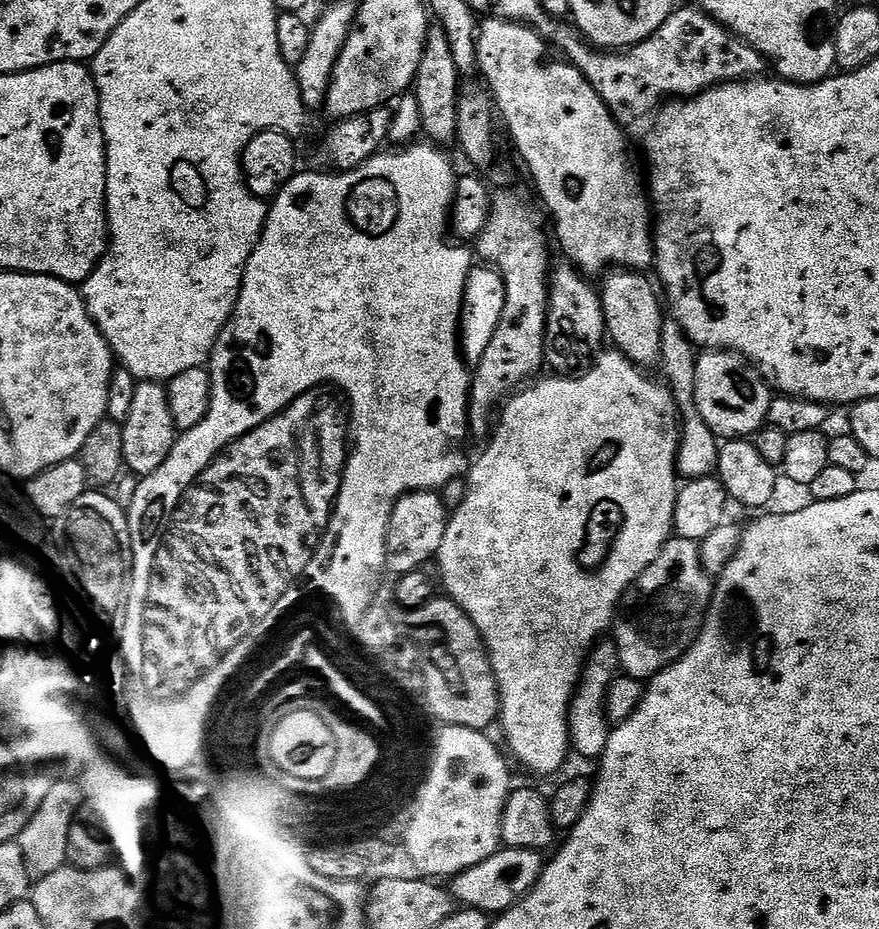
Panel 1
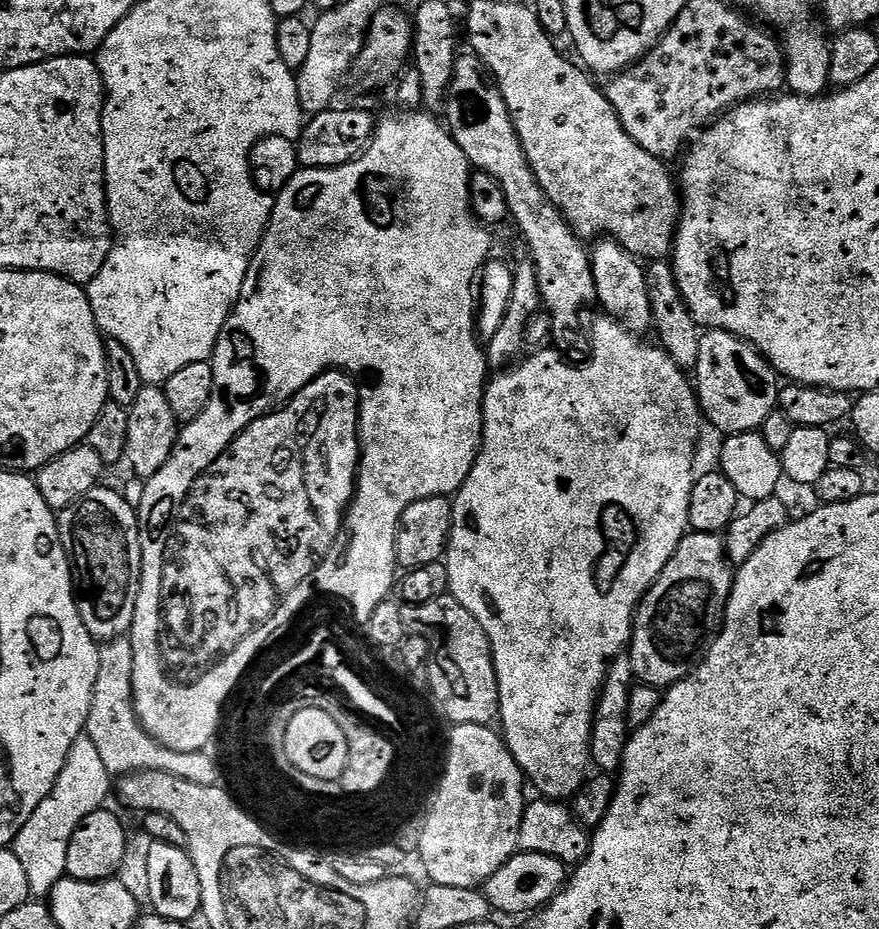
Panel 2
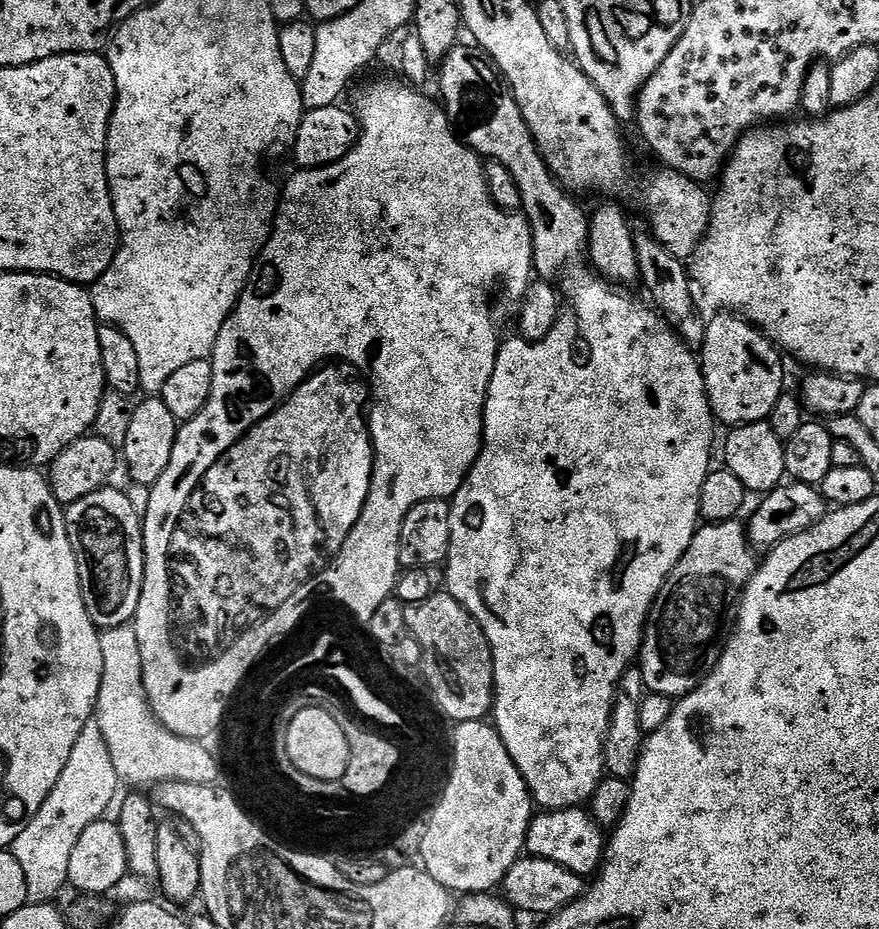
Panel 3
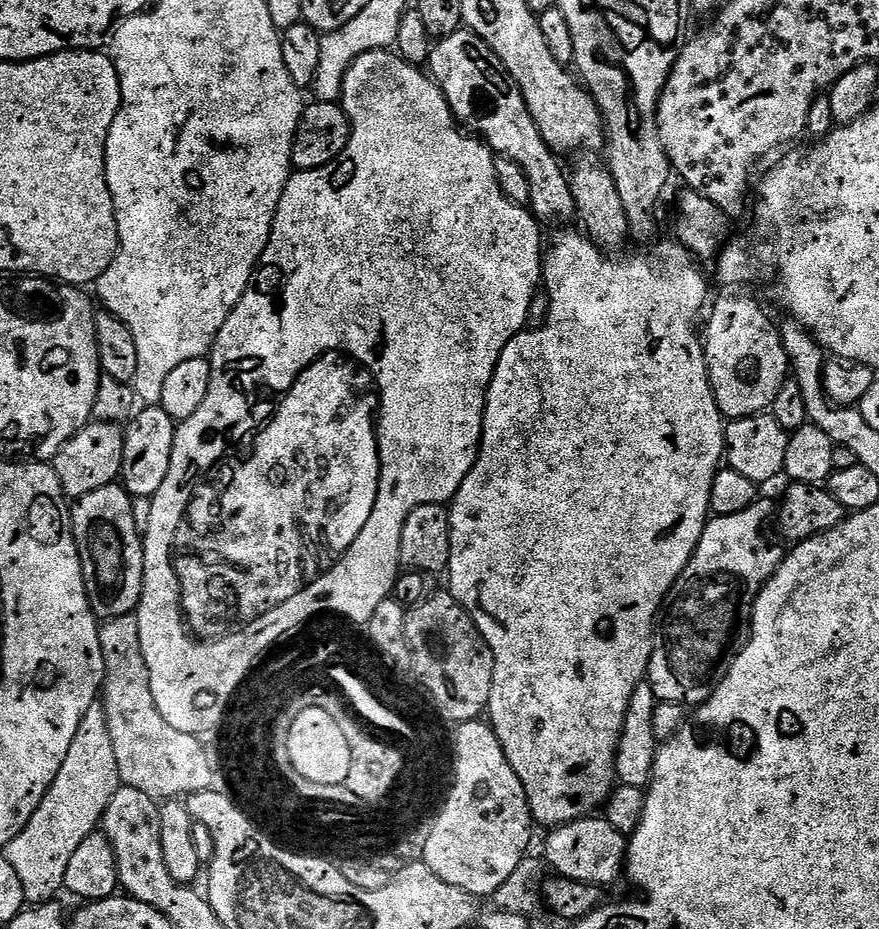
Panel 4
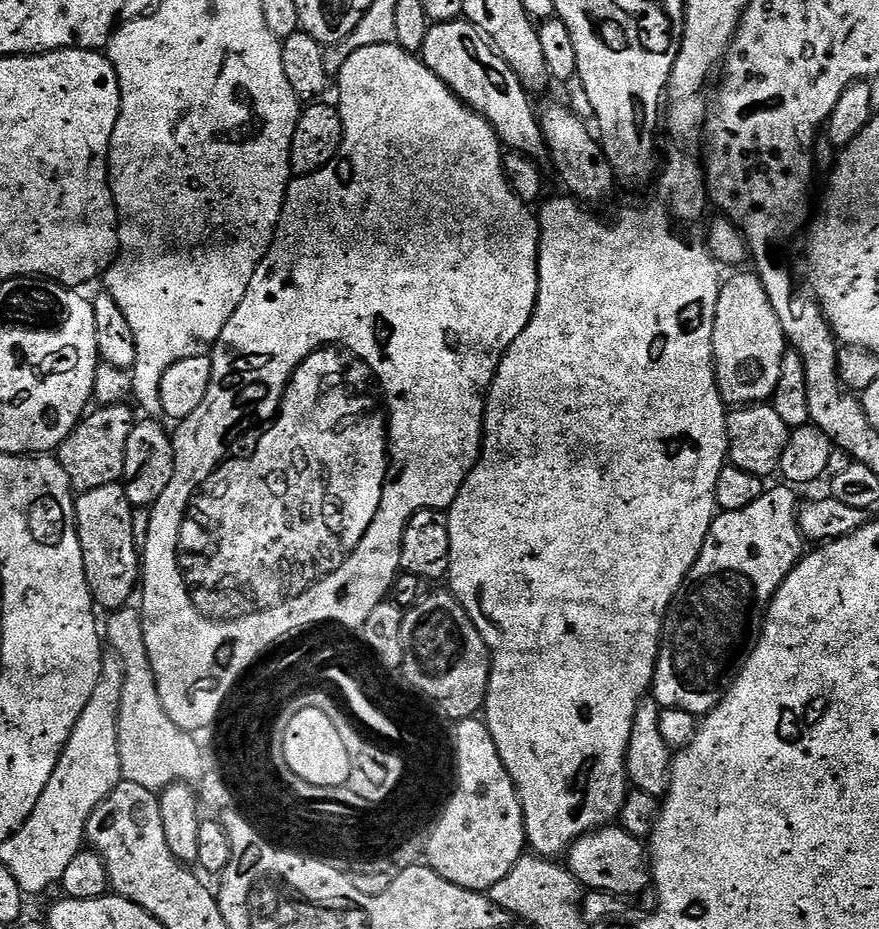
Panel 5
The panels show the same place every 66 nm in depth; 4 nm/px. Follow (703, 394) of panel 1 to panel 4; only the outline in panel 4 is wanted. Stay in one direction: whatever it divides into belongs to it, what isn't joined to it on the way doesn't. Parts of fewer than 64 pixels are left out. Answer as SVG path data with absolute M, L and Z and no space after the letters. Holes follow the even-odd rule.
M720 296L707 313L708 325L702 328L702 343L708 357L708 377L718 402L718 410L729 421L741 420L747 416L758 416L771 409L778 390L790 376L790 361L784 349L781 329L776 328L768 312L752 296Z

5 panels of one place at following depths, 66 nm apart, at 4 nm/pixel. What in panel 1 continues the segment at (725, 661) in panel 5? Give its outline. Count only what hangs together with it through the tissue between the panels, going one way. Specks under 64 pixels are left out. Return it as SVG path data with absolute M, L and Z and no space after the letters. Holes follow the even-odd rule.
M669 540L660 551L659 562L650 565L636 581L628 617L615 625L614 643L623 675L648 682L684 657L704 627L713 593L714 580L704 566L701 545L694 540ZM664 564L672 565L667 568Z

